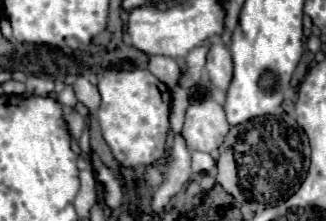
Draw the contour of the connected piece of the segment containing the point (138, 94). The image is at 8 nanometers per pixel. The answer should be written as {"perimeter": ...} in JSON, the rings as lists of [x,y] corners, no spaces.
{"perimeter":[[[148,69],[130,71],[106,71],[98,83],[102,105],[98,109],[100,129],[110,145],[114,157],[122,167],[146,167],[156,163],[164,155],[168,137],[168,113],[170,113],[170,93],[160,79],[156,79]]]}

